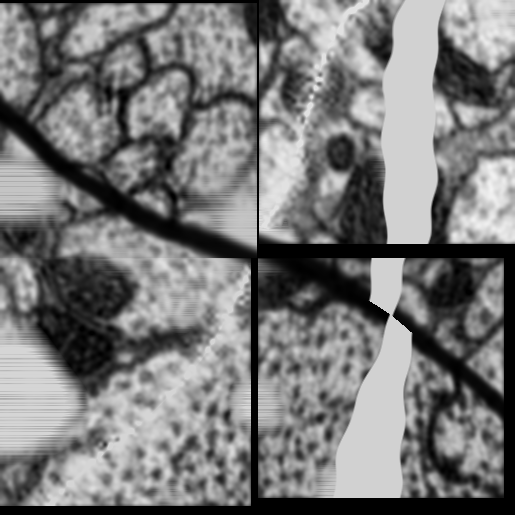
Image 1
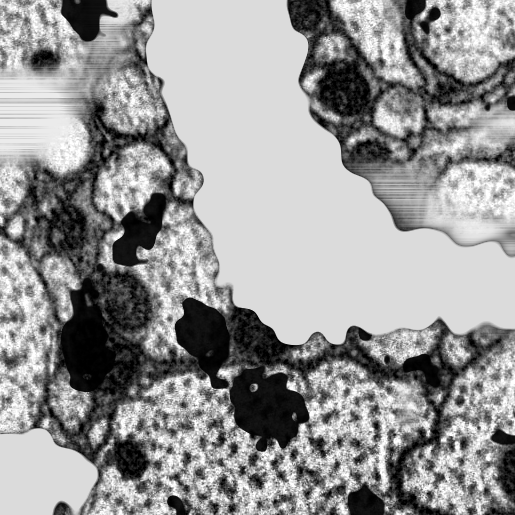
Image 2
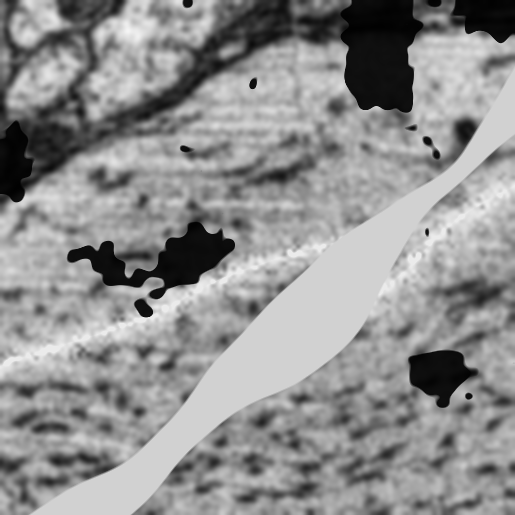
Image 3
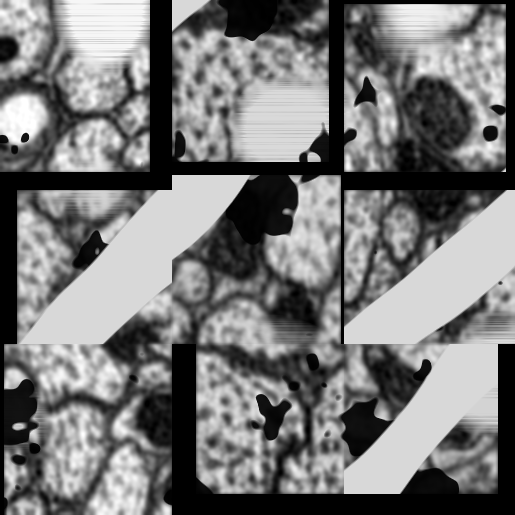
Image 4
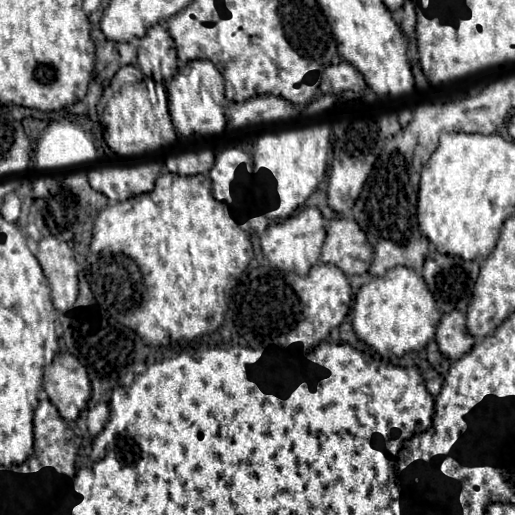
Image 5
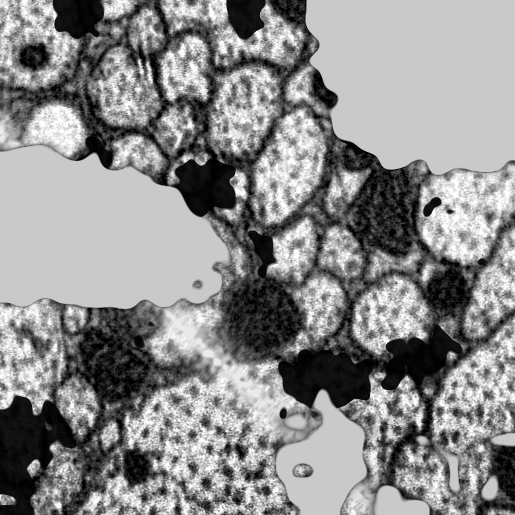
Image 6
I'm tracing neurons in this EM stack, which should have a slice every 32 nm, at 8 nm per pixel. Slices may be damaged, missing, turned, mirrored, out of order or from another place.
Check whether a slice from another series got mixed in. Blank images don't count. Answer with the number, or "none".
3

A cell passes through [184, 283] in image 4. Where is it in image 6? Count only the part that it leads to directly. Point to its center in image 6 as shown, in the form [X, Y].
[342, 255]

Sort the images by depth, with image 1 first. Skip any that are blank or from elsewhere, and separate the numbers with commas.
1, 4, 6, 5, 2

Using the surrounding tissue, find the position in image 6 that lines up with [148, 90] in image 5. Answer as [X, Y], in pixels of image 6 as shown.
[137, 65]

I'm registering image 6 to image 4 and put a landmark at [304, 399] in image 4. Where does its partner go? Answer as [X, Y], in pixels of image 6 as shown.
[424, 392]

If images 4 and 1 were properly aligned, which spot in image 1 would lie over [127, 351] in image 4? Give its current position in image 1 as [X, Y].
[271, 29]

